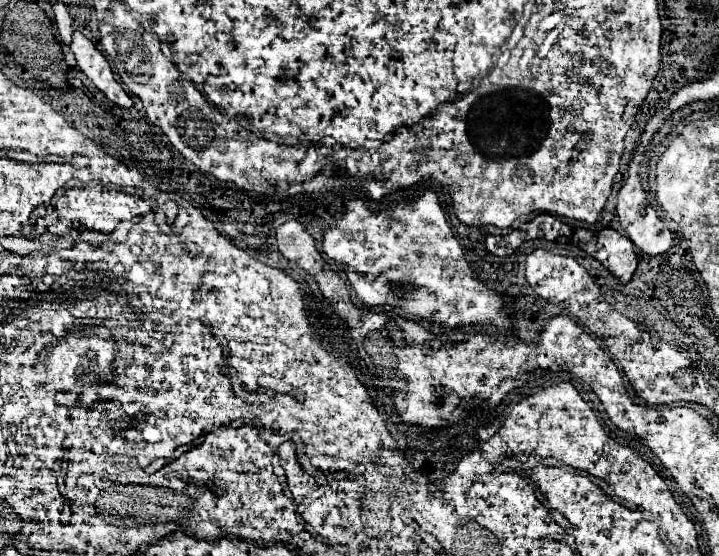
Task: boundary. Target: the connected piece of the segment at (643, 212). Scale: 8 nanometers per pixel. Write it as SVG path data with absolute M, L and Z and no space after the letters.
M641 154L633 158L633 162L629 164L629 176L623 184L623 188L619 190L619 200L617 200L617 216L619 216L619 222L623 226L623 230L627 232L627 236L633 240L633 244L643 250L645 254L651 254L651 256L659 256L659 254L665 254L671 246L673 246L673 234L669 232L669 228L665 226L665 222L657 216L657 212L653 210L649 198L647 198L647 192L641 184L641 170L637 172L637 164L639 164L639 158L643 158Z

